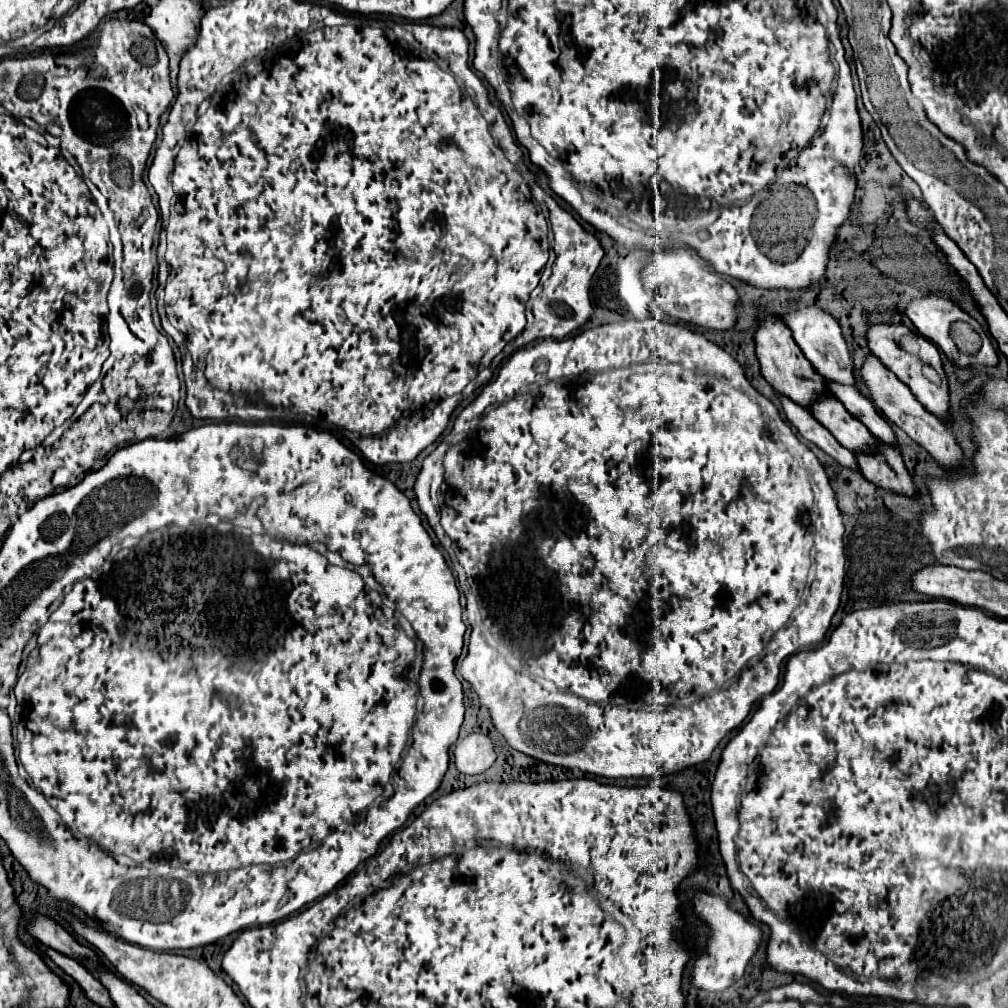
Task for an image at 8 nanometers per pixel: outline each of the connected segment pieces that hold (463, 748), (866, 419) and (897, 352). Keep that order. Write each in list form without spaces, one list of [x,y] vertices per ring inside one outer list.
[[[471,733],[455,743],[455,765],[465,775],[483,773],[493,765],[493,761],[493,743],[481,733]]]
[[[827,379],[827,389],[845,405],[845,409],[859,419],[877,439],[883,439],[883,443],[891,443],[895,445],[895,435],[891,425],[875,411],[873,403],[869,401],[869,397],[865,397],[859,389],[851,387],[851,385],[843,385],[843,383],[835,383],[831,379]]]
[[[875,323],[867,327],[867,345],[875,357],[879,357],[919,399],[919,403],[937,417],[943,417],[949,407],[949,385],[943,373],[939,349],[925,337],[915,335],[905,325]]]

